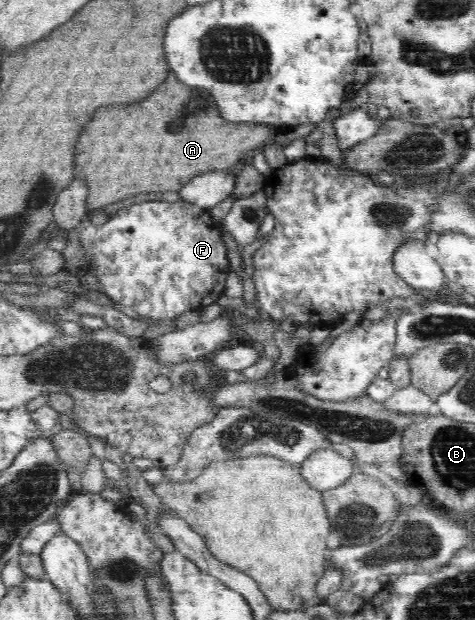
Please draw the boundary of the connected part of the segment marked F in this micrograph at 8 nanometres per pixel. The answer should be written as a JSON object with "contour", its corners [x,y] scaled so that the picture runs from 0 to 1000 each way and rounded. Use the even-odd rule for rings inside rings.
{"contour":[[[377,323],[371,327],[349,327],[349,324],[307,324],[307,327],[291,327],[291,331],[278,331],[278,334],[265,334],[251,339],[242,347],[232,350],[223,360],[211,365],[198,365],[189,360],[187,350],[164,363],[156,374],[168,384],[168,390],[181,411],[181,421],[185,421],[185,432],[181,434],[181,444],[187,440],[189,426],[200,424],[200,437],[204,437],[204,448],[213,456],[213,466],[217,469],[219,484],[238,482],[240,487],[257,489],[265,495],[274,495],[291,508],[305,513],[318,513],[322,516],[366,516],[392,502],[417,500],[427,502],[438,492],[455,489],[463,477],[469,476],[474,465],[474,453],[484,437],[484,426],[480,424],[478,402],[465,379],[465,369],[461,363],[448,355],[440,344],[440,337],[415,334],[411,329]]]}

